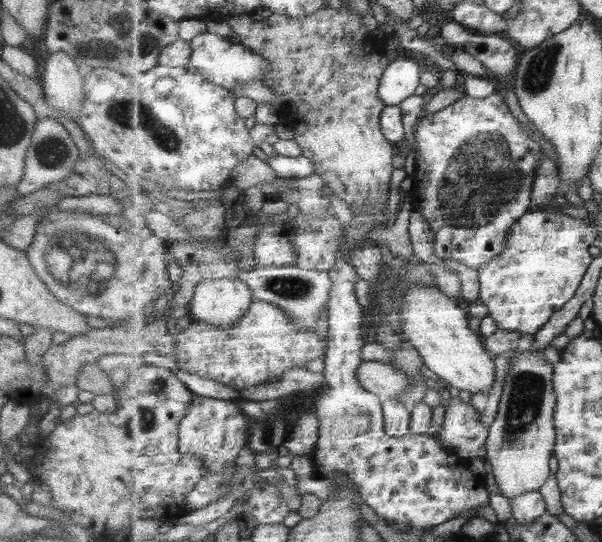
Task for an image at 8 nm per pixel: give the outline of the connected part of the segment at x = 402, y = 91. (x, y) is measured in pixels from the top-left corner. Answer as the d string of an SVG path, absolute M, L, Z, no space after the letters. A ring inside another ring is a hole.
M407 57L397 58L384 72L379 94L389 106L399 106L416 94L421 85L422 66Z

